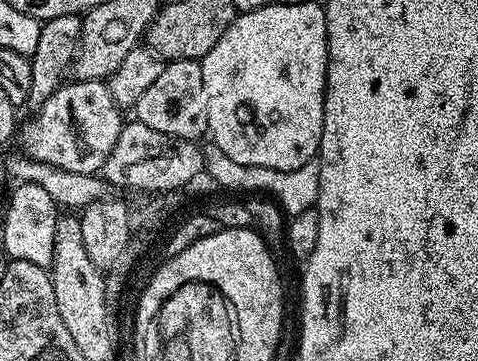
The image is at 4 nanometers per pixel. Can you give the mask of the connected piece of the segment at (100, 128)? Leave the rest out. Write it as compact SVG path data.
M67 81L20 126L22 154L67 172L97 175L116 146L124 125L123 111L112 100L105 81Z

